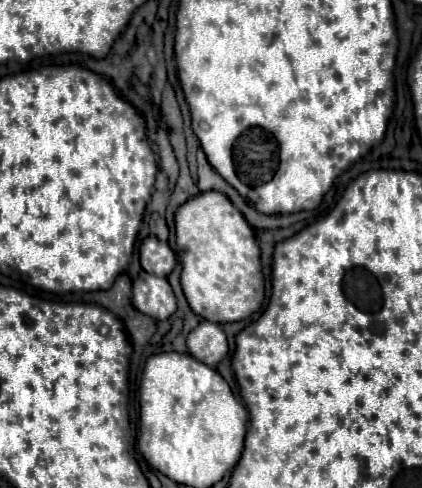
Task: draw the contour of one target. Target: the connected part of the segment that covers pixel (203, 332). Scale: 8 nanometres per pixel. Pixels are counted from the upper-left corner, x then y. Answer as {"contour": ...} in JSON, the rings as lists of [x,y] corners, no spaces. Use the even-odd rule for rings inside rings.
{"contour":[[[202,320],[186,338],[188,352],[204,362],[206,366],[214,368],[226,354],[228,354],[228,340],[218,324]]]}

